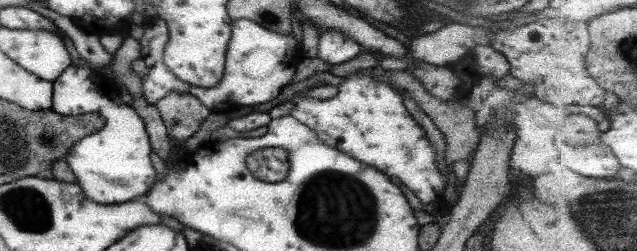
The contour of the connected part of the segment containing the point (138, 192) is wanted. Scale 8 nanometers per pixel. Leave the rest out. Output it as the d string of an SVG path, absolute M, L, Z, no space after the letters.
M67 67L57 79L51 82L52 102L50 109L58 114L77 114L93 110L104 119L102 128L93 135L83 137L79 143L69 150L64 160L69 164L72 174L75 175L77 185L83 189L83 193L89 199L93 199L97 203L118 204L125 203L129 199L144 197L148 189L151 189L154 184L157 174L155 174L149 160L149 153L152 149L149 146L143 120L135 113L131 105L124 104L116 97L105 92L105 83L106 79L89 67Z

